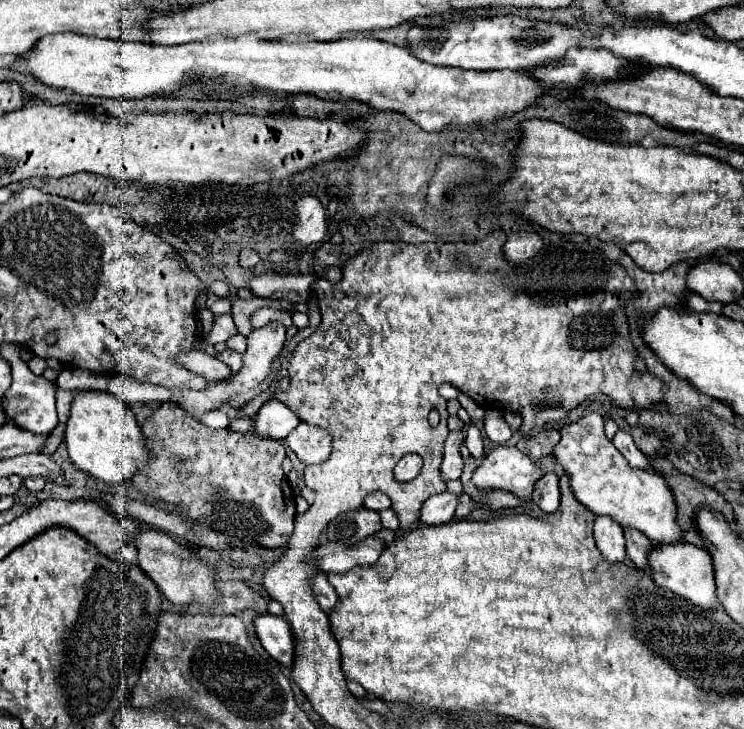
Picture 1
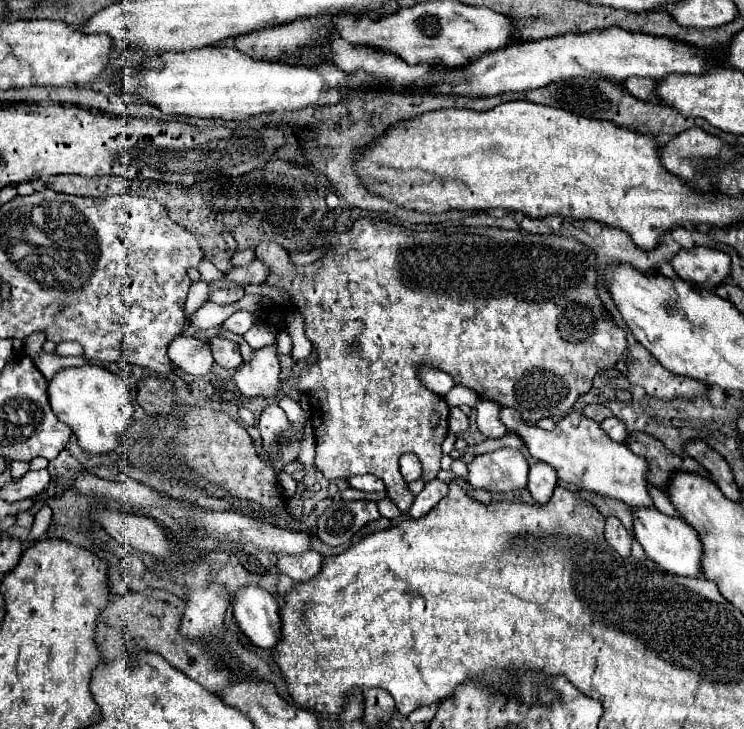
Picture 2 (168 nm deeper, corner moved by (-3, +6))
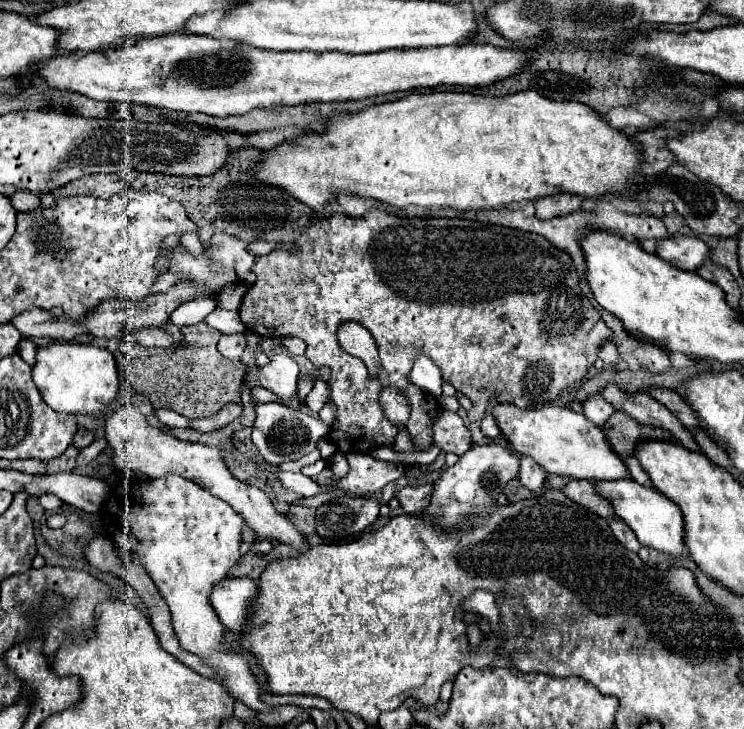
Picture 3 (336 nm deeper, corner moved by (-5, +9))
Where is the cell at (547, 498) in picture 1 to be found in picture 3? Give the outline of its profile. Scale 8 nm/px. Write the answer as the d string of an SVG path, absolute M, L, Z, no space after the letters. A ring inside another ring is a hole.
M521 458L521 470L519 470L519 480L523 486L527 486L531 492L539 492L545 486L547 480L547 472L537 466L537 462L533 462L531 458Z

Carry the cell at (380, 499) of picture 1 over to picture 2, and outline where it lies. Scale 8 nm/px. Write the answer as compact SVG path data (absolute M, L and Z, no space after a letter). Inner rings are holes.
M355 475L355 477L351 477L347 483L349 483L349 487L359 489L359 491L367 491L367 493L385 491L383 481L381 481L379 477L375 477L375 475Z

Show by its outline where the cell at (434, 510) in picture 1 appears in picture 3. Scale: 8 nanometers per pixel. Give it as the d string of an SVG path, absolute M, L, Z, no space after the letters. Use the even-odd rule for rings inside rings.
M423 484L423 486L407 486L403 488L397 498L407 514L417 514L425 510L431 502L431 488L433 484Z

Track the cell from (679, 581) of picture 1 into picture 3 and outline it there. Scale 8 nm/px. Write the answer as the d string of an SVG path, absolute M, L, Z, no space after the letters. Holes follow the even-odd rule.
M623 480L623 482L599 482L597 484L599 494L607 498L613 504L615 514L635 532L641 546L653 548L657 552L663 552L667 556L679 558L685 552L685 524L683 514L675 502L665 498L661 492L653 488L645 488L637 484L635 480Z

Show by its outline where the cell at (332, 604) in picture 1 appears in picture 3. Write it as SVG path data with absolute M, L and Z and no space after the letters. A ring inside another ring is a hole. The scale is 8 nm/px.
M131 404L117 406L115 412L107 414L107 442L115 448L115 464L121 470L133 470L147 478L163 478L167 474L179 474L201 488L209 490L209 494L225 500L239 516L243 516L245 524L255 530L259 538L269 538L275 542L285 542L293 550L305 548L305 536L281 514L275 512L271 500L265 492L255 486L247 486L231 476L227 466L223 464L223 454L219 448L201 444L201 442L181 442L155 426L147 424L147 420L139 414Z

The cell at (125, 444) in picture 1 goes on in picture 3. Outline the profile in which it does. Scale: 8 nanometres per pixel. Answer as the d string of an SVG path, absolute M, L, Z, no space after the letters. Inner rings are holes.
M57 342L39 348L37 362L33 366L33 382L47 406L51 406L55 412L93 418L101 418L105 408L117 402L121 392L121 378L113 354L105 348L87 344Z

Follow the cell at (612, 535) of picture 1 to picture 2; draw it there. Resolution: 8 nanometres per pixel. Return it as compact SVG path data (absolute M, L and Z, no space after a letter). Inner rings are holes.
M607 517L605 539L621 557L629 557L631 555L633 535L625 531L625 527L621 525L621 521L617 521L617 517Z

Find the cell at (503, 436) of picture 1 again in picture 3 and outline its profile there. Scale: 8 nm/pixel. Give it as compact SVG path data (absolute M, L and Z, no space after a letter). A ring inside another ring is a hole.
M487 414L487 416L483 418L483 422L481 422L481 432L483 432L487 438L497 438L497 436L501 434L501 430L499 430L493 414Z

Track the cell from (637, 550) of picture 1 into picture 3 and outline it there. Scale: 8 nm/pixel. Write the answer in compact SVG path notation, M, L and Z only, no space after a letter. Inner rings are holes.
M549 474L547 486L549 486L549 488L555 488L555 490L561 490L561 492L567 494L575 504L581 504L581 506L589 508L591 512L595 512L595 514L599 514L599 516L603 516L603 518L615 516L611 502L607 502L607 498L603 498L603 496L595 490L595 484L593 484L593 482Z

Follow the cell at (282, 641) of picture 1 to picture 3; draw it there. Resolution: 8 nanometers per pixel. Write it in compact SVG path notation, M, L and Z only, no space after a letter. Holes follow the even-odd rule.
M227 578L213 588L211 606L215 608L223 626L231 632L245 632L251 622L251 608L259 584L251 578Z

